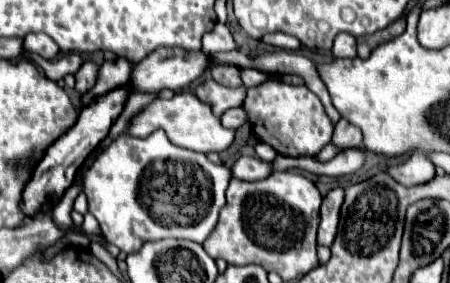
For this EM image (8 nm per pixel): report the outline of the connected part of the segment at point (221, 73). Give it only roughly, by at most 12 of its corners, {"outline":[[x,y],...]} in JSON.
{"outline":[[212,66],[210,74],[228,88],[242,86],[234,66]]}

